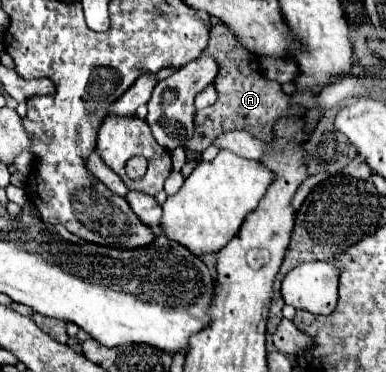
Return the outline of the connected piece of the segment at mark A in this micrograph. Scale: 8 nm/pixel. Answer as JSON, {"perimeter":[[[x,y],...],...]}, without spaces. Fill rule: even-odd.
{"perimeter":[[[218,24],[210,30],[210,42],[204,48],[206,56],[212,56],[218,62],[218,74],[214,80],[214,86],[218,90],[218,100],[210,108],[198,110],[194,118],[194,138],[190,144],[186,144],[192,152],[204,152],[218,136],[230,130],[246,130],[254,138],[270,142],[272,140],[272,126],[280,116],[286,114],[304,114],[306,110],[302,106],[290,104],[290,96],[280,90],[280,84],[274,84],[272,80],[266,80],[258,68],[258,60],[252,52],[246,52],[236,40],[236,36],[230,32],[230,28],[224,28],[224,24]],[[252,58],[254,58],[254,72],[252,72]]]}

